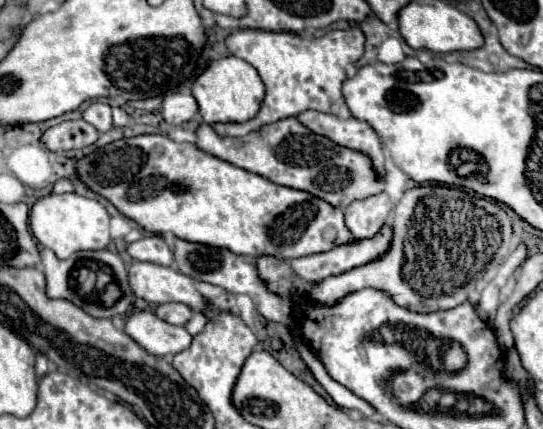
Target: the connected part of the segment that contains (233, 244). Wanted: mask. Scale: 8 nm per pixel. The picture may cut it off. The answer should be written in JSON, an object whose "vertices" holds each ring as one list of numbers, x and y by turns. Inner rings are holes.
{"vertices":[[199,110,192,120,182,124,191,129,190,140,172,140,166,134,142,134,118,142,97,140,95,146,98,150,76,164,80,178,86,182,90,190,110,200,124,216,138,222,146,232,172,232,182,240,200,242,214,248,228,248,230,252,242,256,258,258,262,254,272,254,276,258,290,260,318,252,328,252,336,246,350,244,354,240,354,236,344,226,344,214,340,208,326,204,322,198,316,198,310,192,300,192,288,186,272,184,268,178,260,174,236,168,234,164,228,164,226,160,220,160,196,148,196,135,191,122,197,126,203,123]]}

